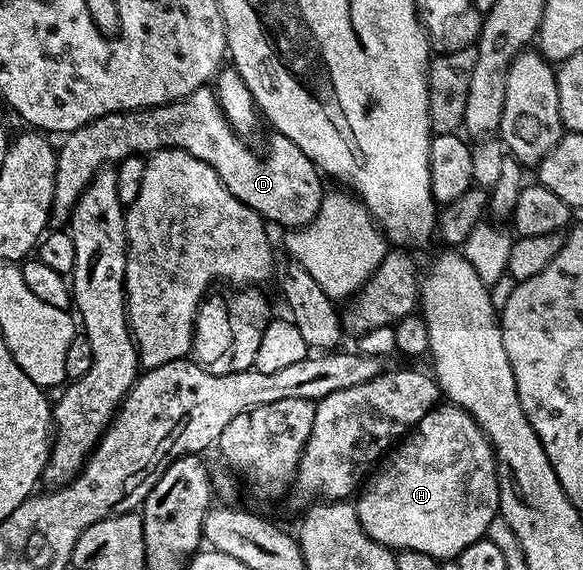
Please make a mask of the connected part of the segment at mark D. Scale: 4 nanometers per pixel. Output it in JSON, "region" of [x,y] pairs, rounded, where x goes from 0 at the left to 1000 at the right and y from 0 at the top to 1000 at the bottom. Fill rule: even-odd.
{"region":[[[358,151],[322,161],[317,168],[295,175],[292,182],[269,182],[264,189],[235,189],[228,196],[192,196],[182,204],[172,204],[136,221],[127,232],[117,233],[106,244],[111,247],[98,260],[89,391],[105,396],[117,388],[129,354],[142,340],[156,312],[173,296],[199,291],[221,274],[261,270],[281,260],[305,260],[341,277],[341,284],[355,284],[355,291],[362,291],[362,298],[376,305],[383,326],[389,326],[389,333],[396,333],[396,340],[403,340],[410,354],[437,368],[449,382],[460,382],[463,388],[468,384],[479,398],[489,400],[487,404],[518,400],[540,382],[540,375],[547,375],[551,349],[561,340],[561,330],[551,325],[552,304],[533,284],[533,277],[527,277],[527,270],[520,270],[520,263],[513,263],[506,249],[499,249],[499,242],[477,232],[468,232],[463,240],[455,268],[449,274],[439,274],[420,254],[425,251],[386,212],[386,202],[372,177],[370,160]]]}

